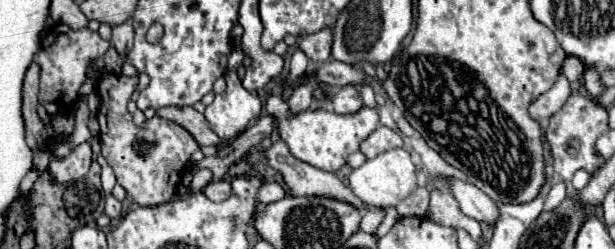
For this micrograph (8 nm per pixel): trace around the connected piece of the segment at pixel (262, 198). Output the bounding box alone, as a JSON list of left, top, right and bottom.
[257,182,285,204]

